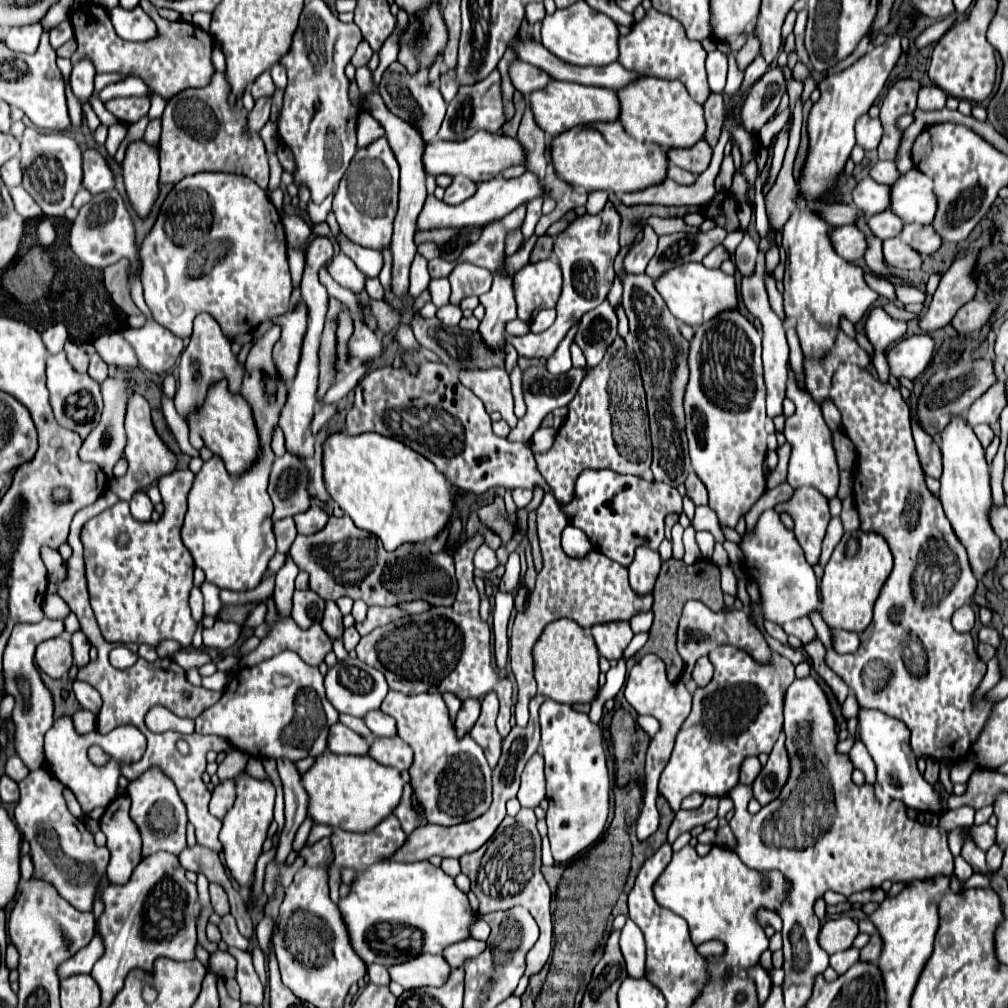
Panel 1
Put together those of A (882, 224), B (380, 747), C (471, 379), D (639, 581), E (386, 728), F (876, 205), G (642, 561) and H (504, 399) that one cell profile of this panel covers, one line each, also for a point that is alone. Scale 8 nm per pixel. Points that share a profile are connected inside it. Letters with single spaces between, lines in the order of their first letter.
A
B
C H
D G
E
F

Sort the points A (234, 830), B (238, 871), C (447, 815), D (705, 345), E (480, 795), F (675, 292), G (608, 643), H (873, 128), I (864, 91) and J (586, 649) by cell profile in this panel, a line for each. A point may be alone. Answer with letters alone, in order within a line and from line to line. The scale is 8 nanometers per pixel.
A B
C E
D
F
G
H
I
J

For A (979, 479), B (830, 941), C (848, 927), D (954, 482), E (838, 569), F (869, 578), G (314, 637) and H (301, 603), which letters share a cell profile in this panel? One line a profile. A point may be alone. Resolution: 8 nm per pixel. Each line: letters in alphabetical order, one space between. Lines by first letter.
A D
B C
E F
G
H

